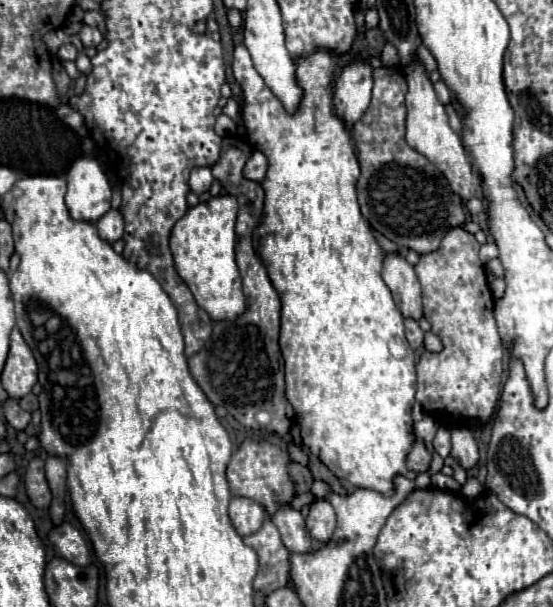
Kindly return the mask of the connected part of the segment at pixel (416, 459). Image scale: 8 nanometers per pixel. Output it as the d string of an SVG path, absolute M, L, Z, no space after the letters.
M416 442L410 456L408 456L408 468L414 472L428 472L430 470L430 462L432 462L432 454L426 448L424 442Z

